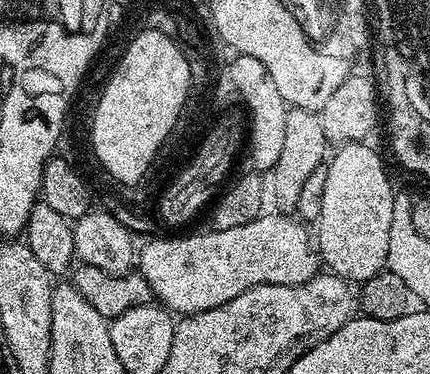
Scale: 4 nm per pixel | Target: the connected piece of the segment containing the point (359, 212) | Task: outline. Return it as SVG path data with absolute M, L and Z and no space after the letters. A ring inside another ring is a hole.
M367 143L340 145L333 156L326 162L327 178L325 179L325 199L321 203L321 215L317 222L317 253L322 264L336 277L348 283L362 283L373 275L387 269L389 255L389 227L393 223L393 199L391 181L387 178L387 169L383 161L367 146Z

